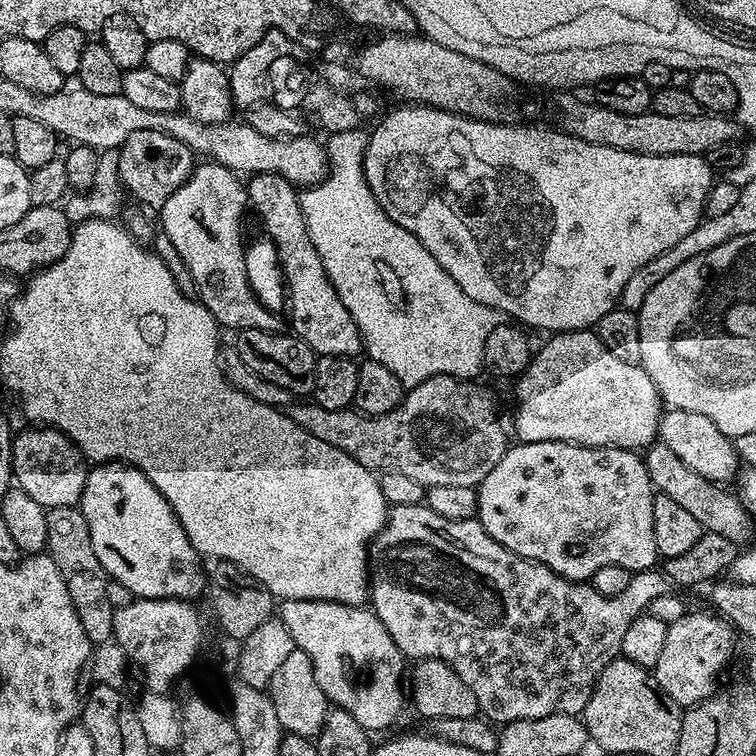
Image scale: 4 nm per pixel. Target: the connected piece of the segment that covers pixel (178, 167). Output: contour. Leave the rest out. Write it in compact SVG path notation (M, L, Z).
M138 130L138 134L130 134L126 142L119 147L121 158L117 162L120 182L123 191L133 196L145 209L163 208L166 198L174 194L186 182L194 167L194 154L178 138L164 134L158 130Z

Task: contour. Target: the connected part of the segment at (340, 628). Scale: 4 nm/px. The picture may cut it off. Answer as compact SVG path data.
M286 600L279 605L278 619L286 626L286 630L290 630L297 649L310 658L314 666L314 678L328 695L329 701L335 707L346 710L346 714L351 714L354 722L358 722L358 726L376 734L383 728L390 727L399 718L404 704L406 708L405 693L404 696L400 693L400 675L403 672L405 675L406 660L400 655L398 646L394 646L390 630L382 626L371 607L339 604L329 600Z

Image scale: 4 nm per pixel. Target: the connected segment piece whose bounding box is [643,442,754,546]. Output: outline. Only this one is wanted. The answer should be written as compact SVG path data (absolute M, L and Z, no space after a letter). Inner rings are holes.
M659 442L649 444L643 453L643 458L653 489L659 495L674 498L674 502L678 502L682 510L689 512L690 518L698 518L705 532L722 534L722 538L730 538L730 542L738 546L747 545L752 540L750 538L754 518L745 510L744 504L737 495L732 493L731 496L717 481L702 478L702 474L690 470L690 466L686 466L686 462L682 462L682 458L674 454L674 450L670 450Z

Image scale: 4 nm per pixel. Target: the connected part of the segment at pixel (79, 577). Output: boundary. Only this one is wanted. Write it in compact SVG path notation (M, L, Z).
M58 506L46 511L48 527L47 555L52 557L54 566L58 566L58 574L66 582L66 590L70 594L70 602L74 602L74 614L78 614L78 622L82 622L82 630L92 645L107 644L114 637L114 614L116 609L110 606L106 586L109 577L102 570L102 562L98 562L98 554L94 554L94 542L90 542L90 526L86 526L86 518L76 506Z

